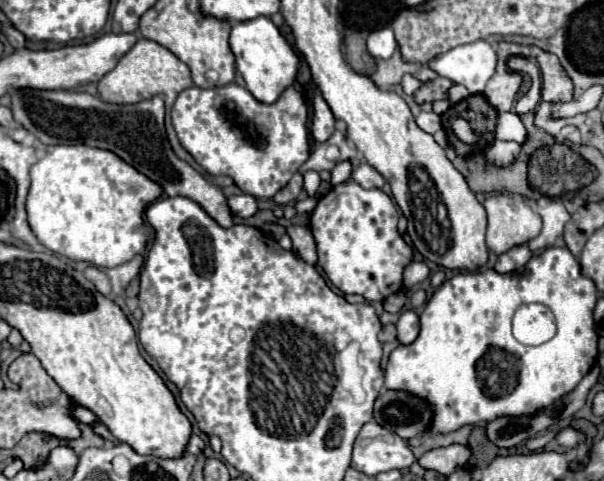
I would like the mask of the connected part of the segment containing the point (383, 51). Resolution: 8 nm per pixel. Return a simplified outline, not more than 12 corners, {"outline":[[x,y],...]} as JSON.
{"outline":[[389,26],[371,32],[367,50],[373,58],[391,58],[397,42]]}

